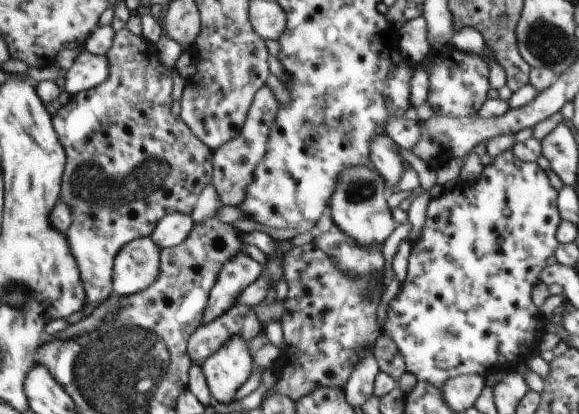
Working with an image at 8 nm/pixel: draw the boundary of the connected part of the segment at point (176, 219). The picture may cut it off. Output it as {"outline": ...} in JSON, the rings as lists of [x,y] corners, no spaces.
{"outline":[[[176,212],[164,216],[156,224],[155,231],[151,233],[149,238],[160,250],[165,247],[174,247],[188,239],[194,224],[190,215]]]}

